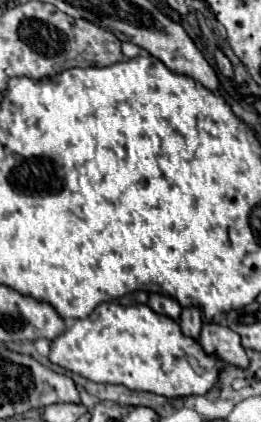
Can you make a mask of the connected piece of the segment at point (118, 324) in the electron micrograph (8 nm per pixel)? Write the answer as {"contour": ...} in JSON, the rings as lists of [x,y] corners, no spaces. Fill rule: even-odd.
{"contour":[[[116,302],[98,304],[90,316],[76,320],[66,332],[52,340],[50,362],[58,364],[74,374],[80,374],[92,382],[124,384],[130,390],[152,392],[168,398],[206,394],[218,380],[222,362],[204,354],[202,346],[186,338],[180,326],[162,314],[156,314],[146,304],[120,306]],[[186,354],[192,354],[204,368],[204,374],[196,374],[186,362]]]}

